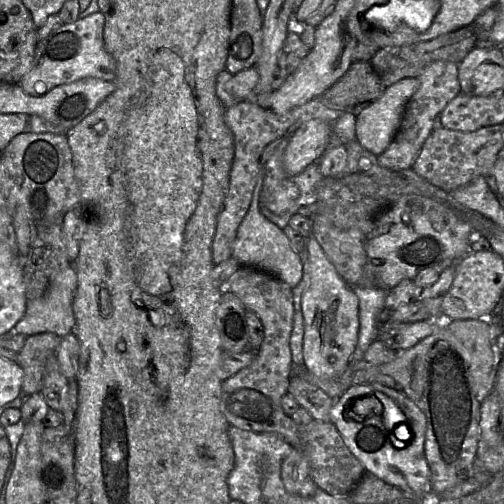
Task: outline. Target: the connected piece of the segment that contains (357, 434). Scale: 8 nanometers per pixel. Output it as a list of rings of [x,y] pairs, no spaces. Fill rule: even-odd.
[[[352,384],[334,400],[329,419],[366,472],[401,489],[410,501],[421,502],[432,493],[432,475],[425,456],[426,418],[402,391],[385,385],[367,387],[366,384]],[[367,396],[377,399],[373,408],[376,412],[364,420],[362,416],[355,414],[352,406],[357,397],[360,399]],[[403,427],[406,428],[404,433]]]

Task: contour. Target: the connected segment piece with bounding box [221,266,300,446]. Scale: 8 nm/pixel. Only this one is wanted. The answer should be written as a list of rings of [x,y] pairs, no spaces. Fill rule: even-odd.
[[[241,266],[237,269],[225,284],[225,288],[237,295],[247,310],[251,310],[258,315],[264,327],[264,339],[249,366],[223,379],[222,411],[230,425],[253,432],[273,432],[293,446],[298,446],[300,445],[300,430],[297,429],[297,424],[290,416],[285,414],[281,407],[281,399],[288,393],[292,368],[290,337],[295,313],[293,288],[267,272],[249,266]]]

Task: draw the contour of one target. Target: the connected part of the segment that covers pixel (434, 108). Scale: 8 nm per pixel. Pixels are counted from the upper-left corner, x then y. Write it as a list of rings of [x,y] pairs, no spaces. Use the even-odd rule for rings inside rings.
[[[435,61],[421,74],[419,87],[408,101],[399,129],[388,148],[377,156],[380,166],[392,171],[410,169],[432,130],[440,126],[438,118],[446,105],[461,92],[458,76],[458,63],[453,61]]]

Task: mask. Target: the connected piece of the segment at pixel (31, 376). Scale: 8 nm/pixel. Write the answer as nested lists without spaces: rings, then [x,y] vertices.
[[[50,332],[26,337],[17,358],[17,363],[23,369],[23,396],[40,393],[46,361],[51,354],[56,354],[61,338]]]

